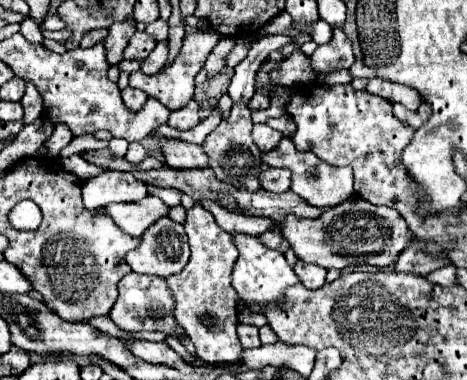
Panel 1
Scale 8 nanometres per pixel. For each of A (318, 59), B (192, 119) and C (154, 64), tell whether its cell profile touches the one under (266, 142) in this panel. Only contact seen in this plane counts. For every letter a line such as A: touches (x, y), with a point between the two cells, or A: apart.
A: apart
B: apart
C: apart

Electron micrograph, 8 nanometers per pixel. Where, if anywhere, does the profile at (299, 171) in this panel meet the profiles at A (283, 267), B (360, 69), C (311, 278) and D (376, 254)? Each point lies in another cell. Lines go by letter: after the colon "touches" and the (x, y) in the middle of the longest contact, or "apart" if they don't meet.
A: apart
B: apart
C: apart
D: touches (340, 203)

